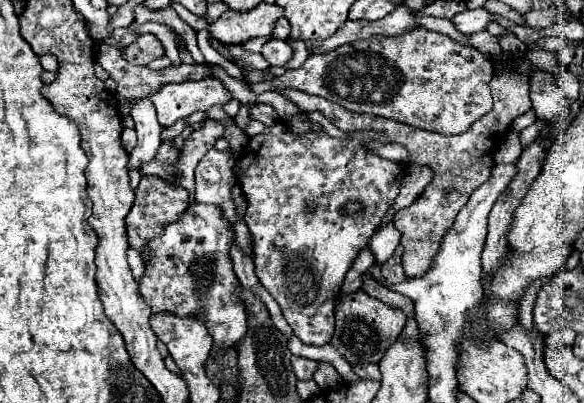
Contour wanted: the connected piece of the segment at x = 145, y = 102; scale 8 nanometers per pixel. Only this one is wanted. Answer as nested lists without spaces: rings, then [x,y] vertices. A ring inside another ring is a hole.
[[[149,98],[133,100],[131,104],[131,118],[135,120],[135,132],[139,142],[135,150],[129,154],[129,170],[139,170],[141,162],[149,162],[157,152],[157,144],[161,144],[161,124],[157,122],[155,106]]]

